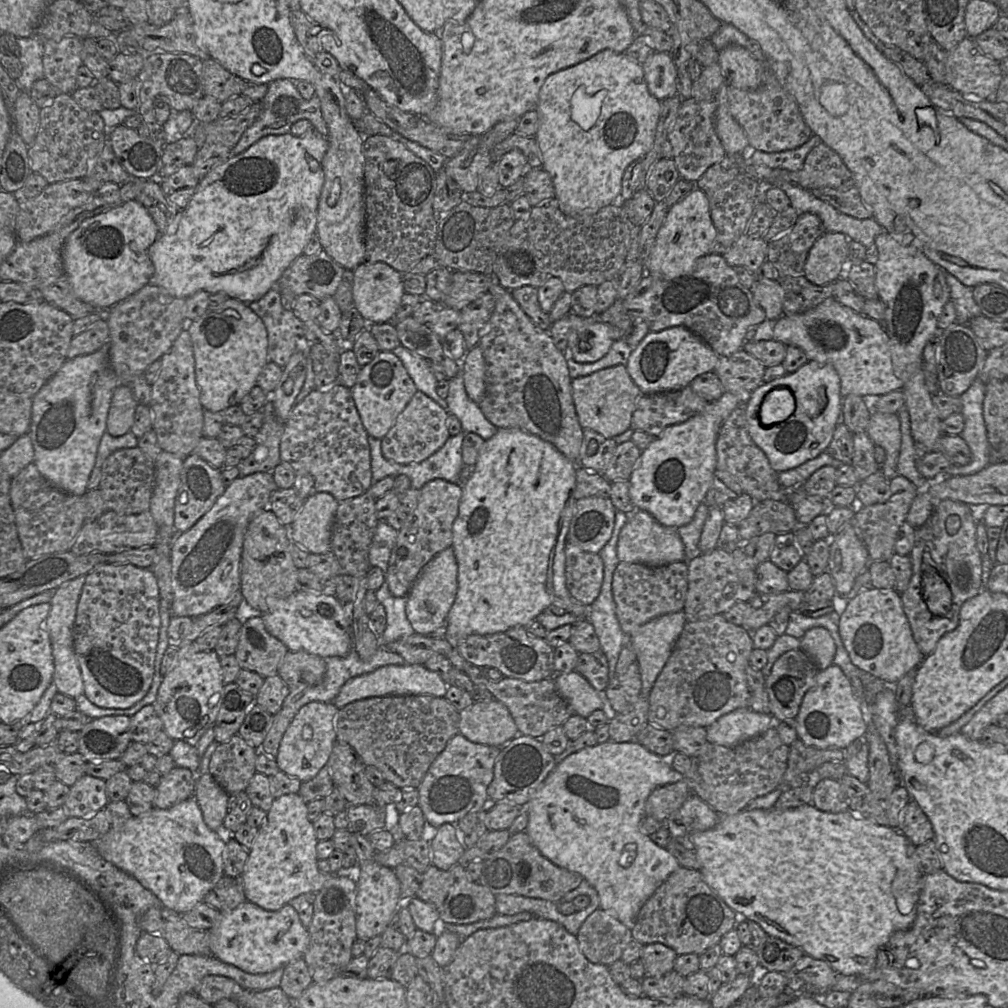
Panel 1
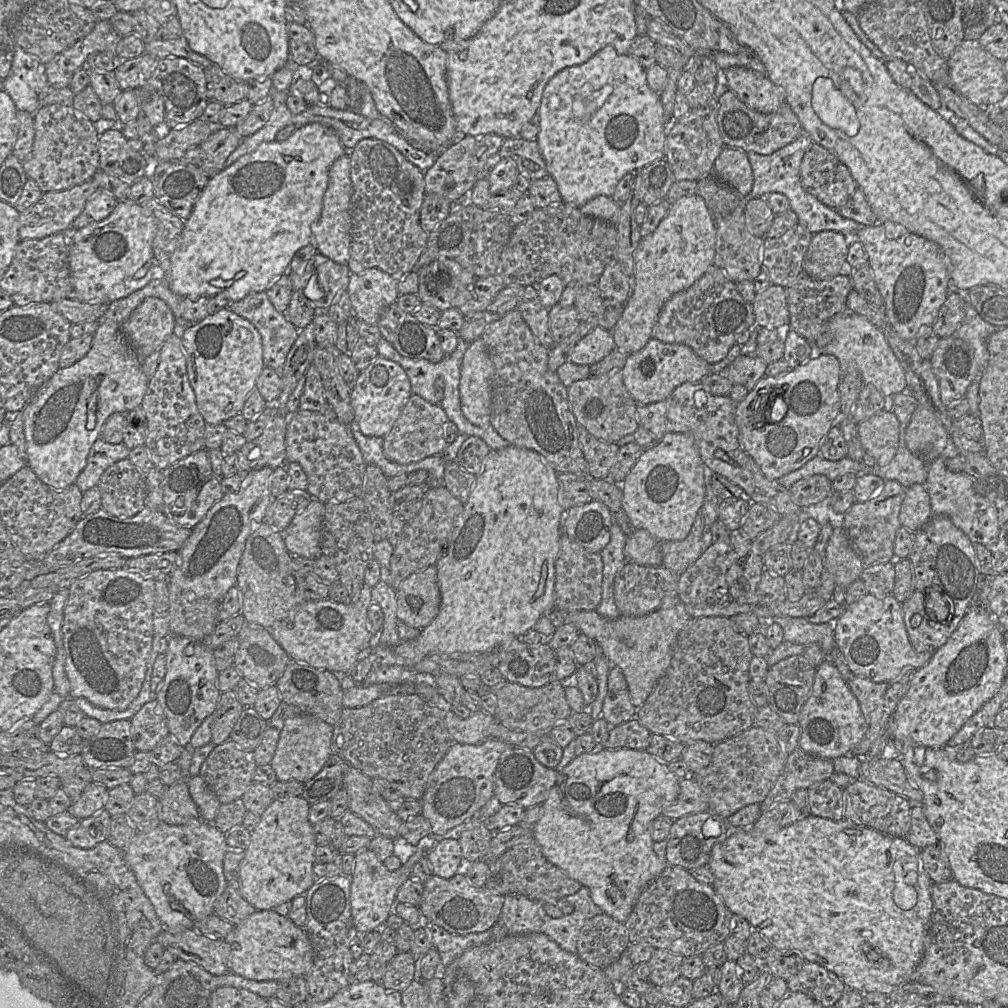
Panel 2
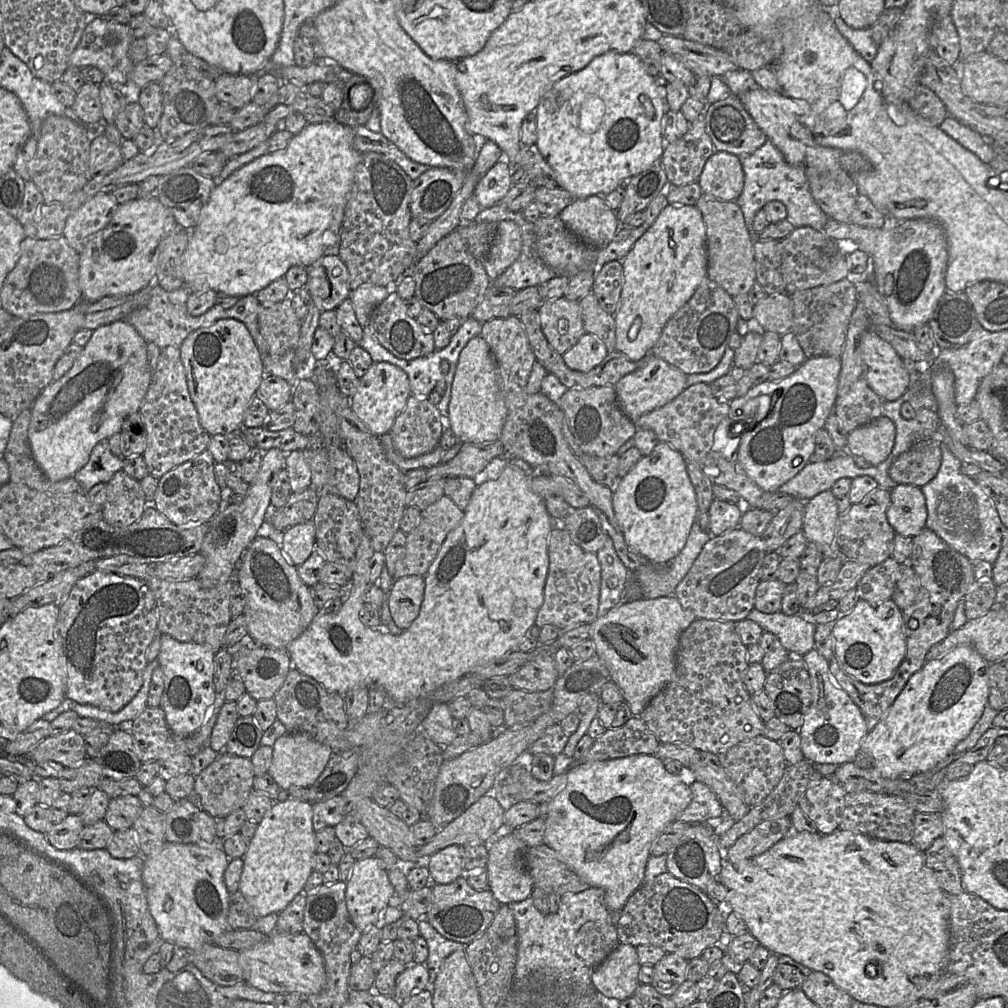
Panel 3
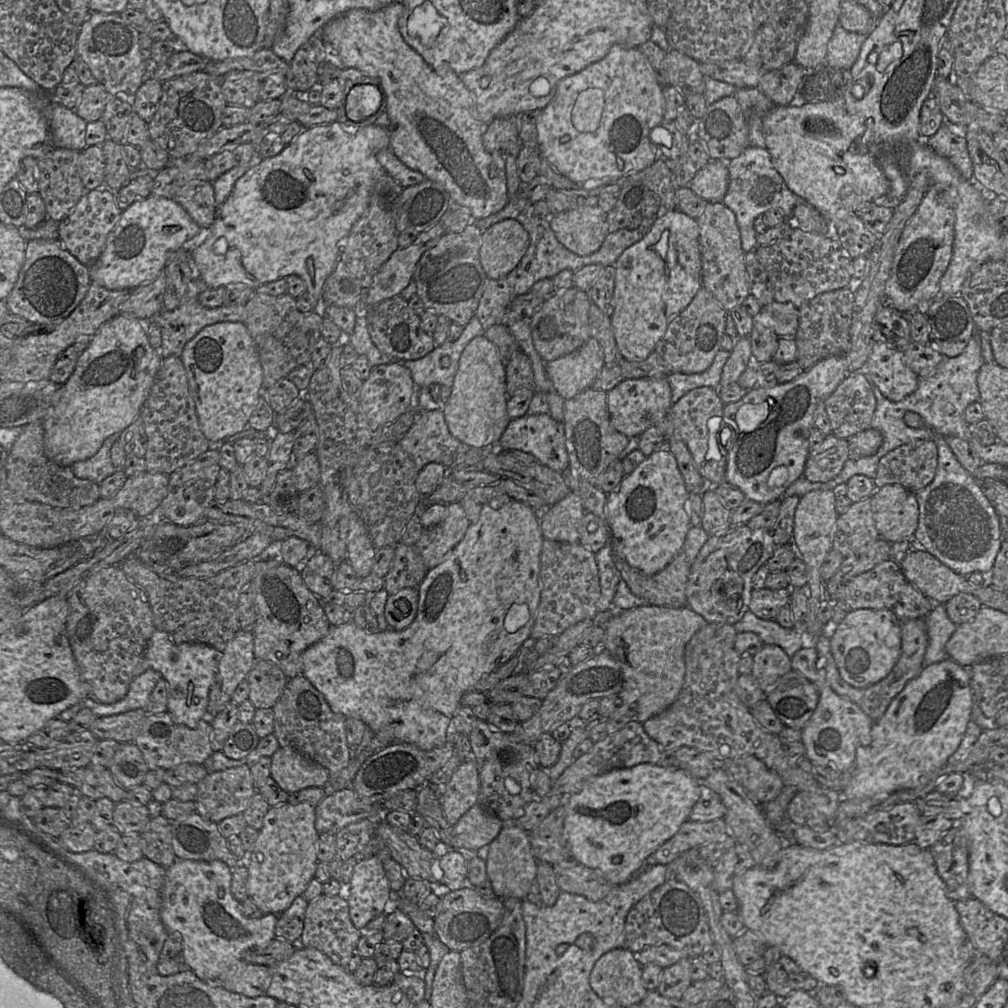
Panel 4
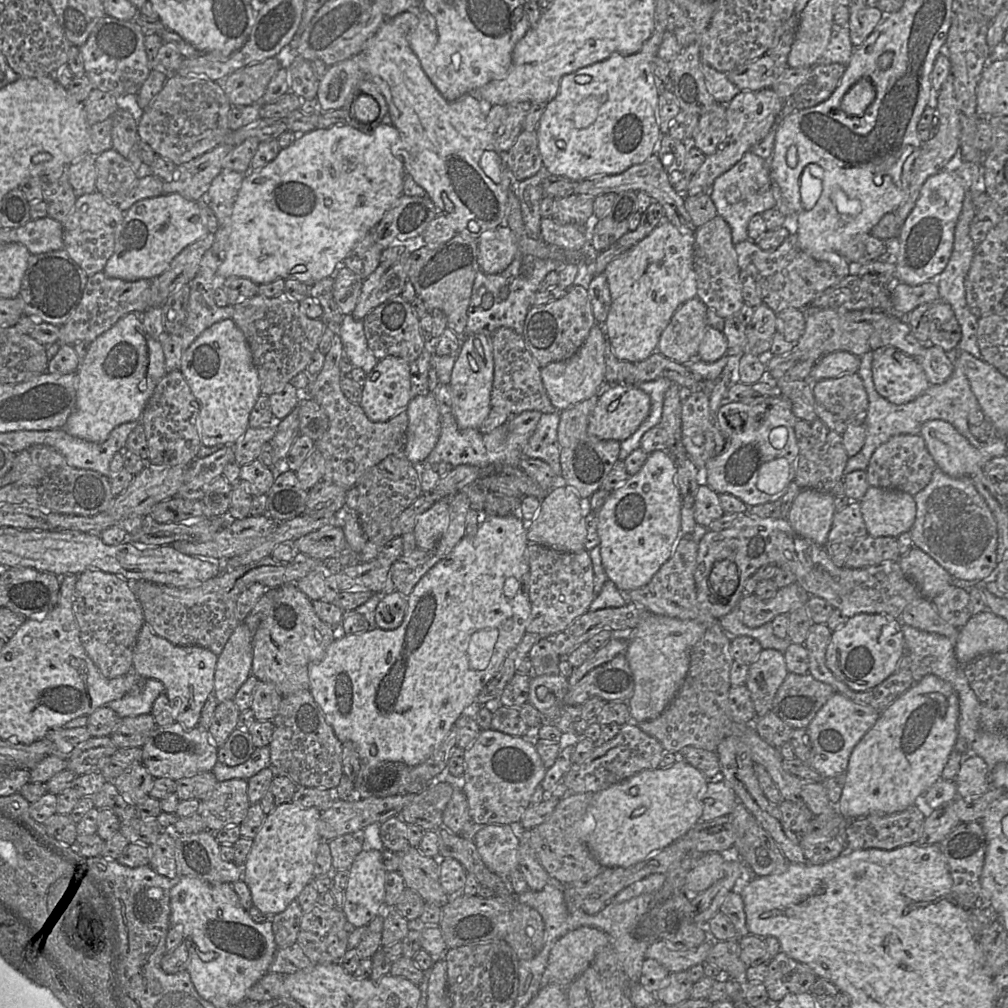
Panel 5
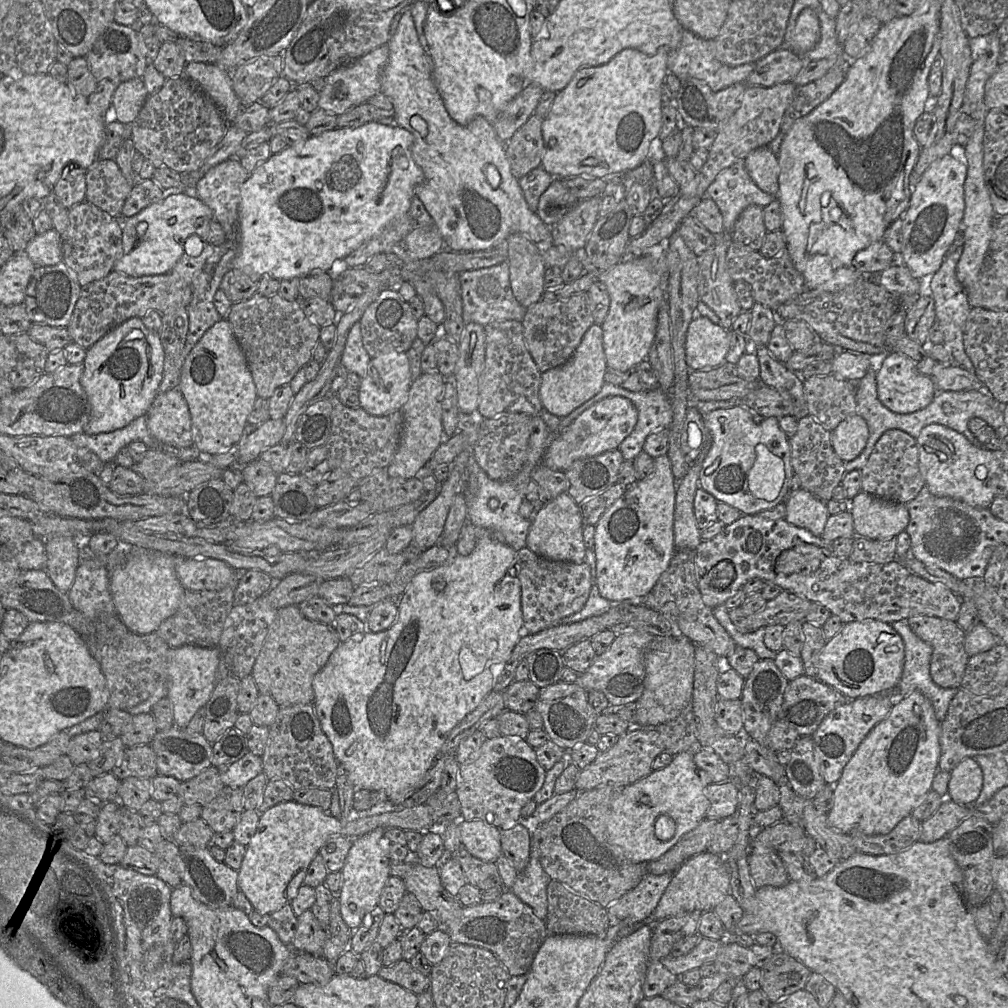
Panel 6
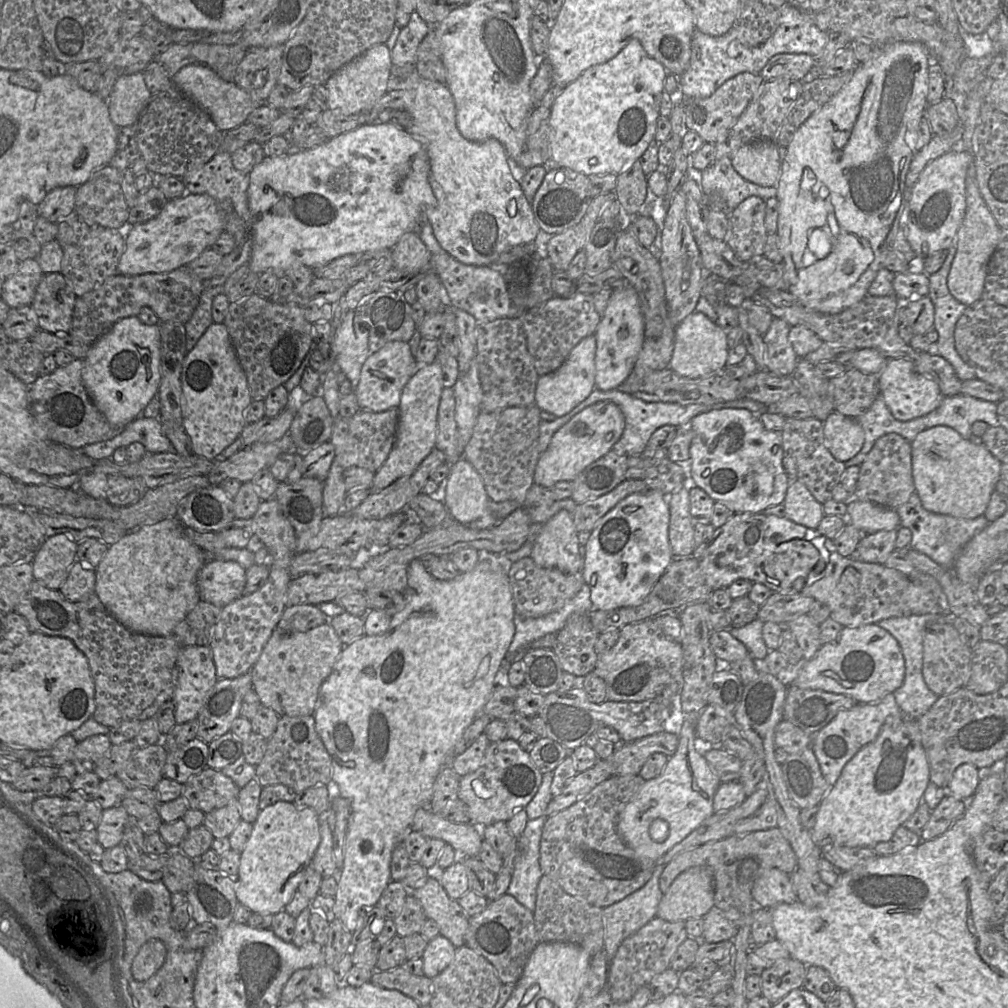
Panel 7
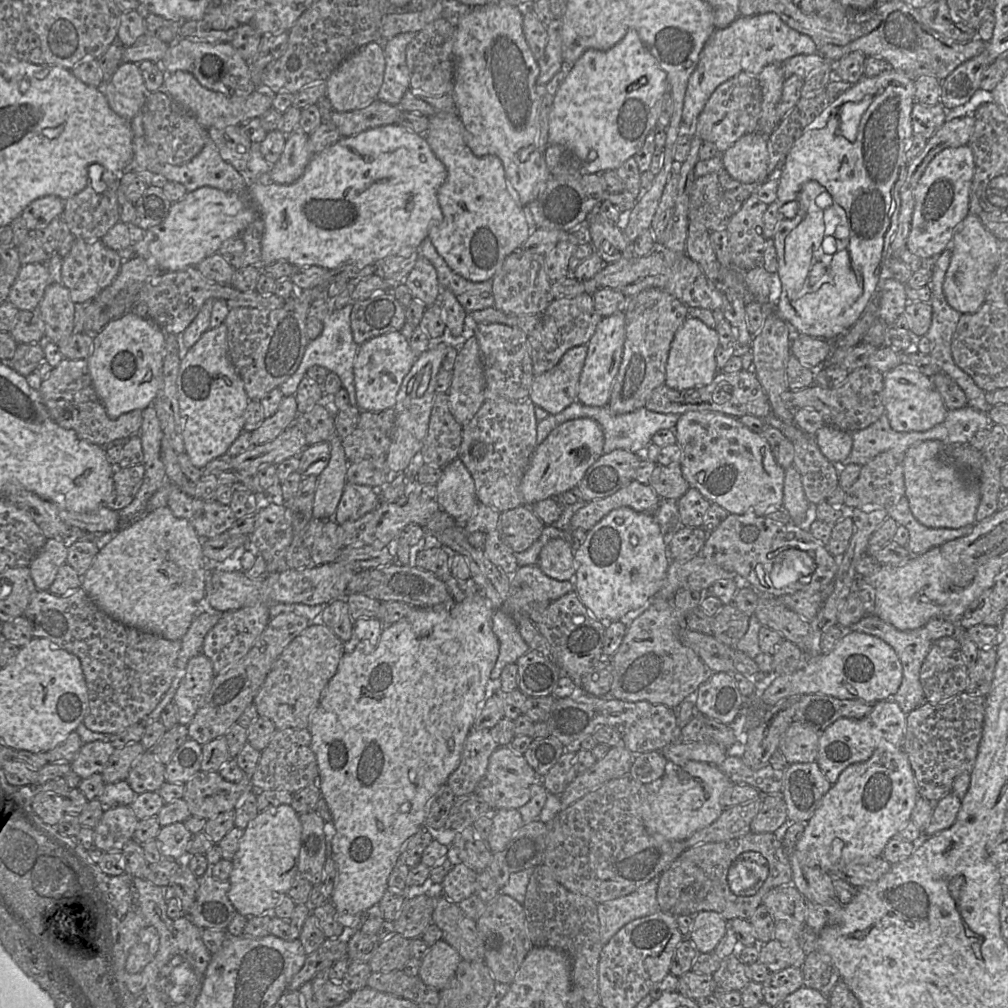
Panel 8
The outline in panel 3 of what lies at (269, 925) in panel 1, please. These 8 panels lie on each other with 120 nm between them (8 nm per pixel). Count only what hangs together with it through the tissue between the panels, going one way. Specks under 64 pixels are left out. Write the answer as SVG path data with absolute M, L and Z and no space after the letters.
M274 932L252 948L238 951L244 982L265 992L299 993L303 997L320 992L326 983L324 959L313 941L304 932Z

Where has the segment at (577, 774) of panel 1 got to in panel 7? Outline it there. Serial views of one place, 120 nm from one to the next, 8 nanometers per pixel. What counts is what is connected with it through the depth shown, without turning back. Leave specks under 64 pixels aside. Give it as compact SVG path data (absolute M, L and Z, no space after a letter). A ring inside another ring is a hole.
M691 720L683 722L678 738L677 750L669 757L663 771L644 782L618 819L617 830L626 845L638 856L656 863L715 813L713 799L721 783L702 755L704 749L699 745L700 740L694 740L694 723ZM655 819L663 819L669 824L669 835L663 842L655 842L649 836L649 827Z

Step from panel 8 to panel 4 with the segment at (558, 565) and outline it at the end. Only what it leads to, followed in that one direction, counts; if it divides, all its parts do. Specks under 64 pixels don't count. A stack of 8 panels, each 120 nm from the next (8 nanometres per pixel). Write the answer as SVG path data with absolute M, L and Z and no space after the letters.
M571 491L564 499L550 506L540 520L543 537L558 542L579 543L585 513L581 498Z

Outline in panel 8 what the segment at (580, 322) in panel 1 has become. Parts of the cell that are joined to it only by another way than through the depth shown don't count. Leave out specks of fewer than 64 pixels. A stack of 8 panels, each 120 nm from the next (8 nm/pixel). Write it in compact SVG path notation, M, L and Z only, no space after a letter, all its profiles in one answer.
M587 344L573 347L554 368L534 377L528 398L535 406L555 415L577 401L587 351Z

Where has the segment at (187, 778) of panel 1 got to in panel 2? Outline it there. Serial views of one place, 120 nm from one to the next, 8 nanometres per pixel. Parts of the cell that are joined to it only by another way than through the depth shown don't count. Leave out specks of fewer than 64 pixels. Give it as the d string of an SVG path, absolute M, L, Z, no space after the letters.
M187 780L168 787L158 799L158 818L160 822L172 826L184 825L199 818L199 811L190 796Z

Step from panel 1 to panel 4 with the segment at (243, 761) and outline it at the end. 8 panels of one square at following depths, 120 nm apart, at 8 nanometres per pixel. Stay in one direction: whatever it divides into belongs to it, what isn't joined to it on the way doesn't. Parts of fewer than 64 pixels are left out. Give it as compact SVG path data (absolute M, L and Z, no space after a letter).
M247 765L210 772L196 785L196 812L216 824L243 814L256 793Z

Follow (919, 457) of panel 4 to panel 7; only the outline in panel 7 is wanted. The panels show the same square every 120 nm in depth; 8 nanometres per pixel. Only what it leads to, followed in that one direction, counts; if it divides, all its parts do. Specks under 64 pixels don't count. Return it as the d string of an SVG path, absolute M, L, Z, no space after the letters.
M889 433L880 437L859 467L859 478L853 493L854 499L897 509L907 502L915 491L911 443L898 434Z

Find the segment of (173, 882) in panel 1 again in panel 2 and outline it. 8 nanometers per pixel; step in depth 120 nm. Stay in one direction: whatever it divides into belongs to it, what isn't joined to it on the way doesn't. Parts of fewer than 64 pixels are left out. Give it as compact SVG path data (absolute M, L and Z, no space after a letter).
M196 818L184 825L177 826L161 822L152 831L138 833L124 850L124 858L133 871L139 886L153 905L163 929L169 932L180 932L193 929L199 921L214 914L214 904L227 885L223 874L226 852L226 834L219 831L213 824Z

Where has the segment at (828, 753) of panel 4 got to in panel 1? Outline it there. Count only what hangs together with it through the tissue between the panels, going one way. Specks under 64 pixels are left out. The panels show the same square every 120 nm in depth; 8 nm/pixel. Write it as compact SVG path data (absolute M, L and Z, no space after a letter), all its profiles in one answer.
M837 665L818 671L813 686L805 694L796 720L798 739L819 749L844 750L855 740L865 738L867 725L861 703L854 695L849 678Z

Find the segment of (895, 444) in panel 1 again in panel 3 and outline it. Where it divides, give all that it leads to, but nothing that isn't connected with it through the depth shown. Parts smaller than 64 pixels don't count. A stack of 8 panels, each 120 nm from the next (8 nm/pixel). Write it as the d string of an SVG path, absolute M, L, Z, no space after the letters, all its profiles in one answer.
M881 415L850 432L847 436L846 450L852 456L861 456L871 465L877 465L890 455L895 436L893 421Z

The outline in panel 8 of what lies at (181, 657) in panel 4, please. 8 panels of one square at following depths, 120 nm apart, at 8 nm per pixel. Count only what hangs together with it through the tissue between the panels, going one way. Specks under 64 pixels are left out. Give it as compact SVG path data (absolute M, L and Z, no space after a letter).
M204 653L189 660L185 676L173 698L179 710L179 724L190 724L205 701L214 678L213 664Z

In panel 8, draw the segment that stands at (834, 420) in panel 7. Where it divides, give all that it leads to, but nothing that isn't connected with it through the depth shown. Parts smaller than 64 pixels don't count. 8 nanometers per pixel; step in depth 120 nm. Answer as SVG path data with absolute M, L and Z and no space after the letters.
M827 424L818 430L816 439L821 452L832 463L842 463L852 450L852 433Z

